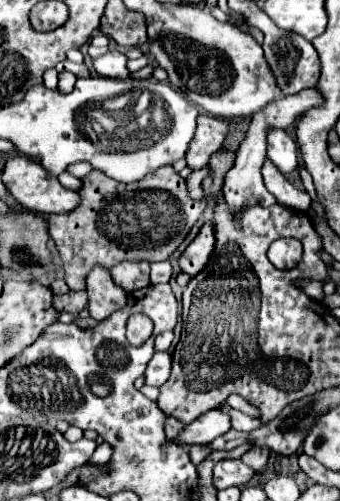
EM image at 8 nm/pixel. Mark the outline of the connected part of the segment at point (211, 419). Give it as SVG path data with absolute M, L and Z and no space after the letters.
M212 409L208 413L204 413L202 417L198 417L196 421L192 421L190 425L186 425L178 437L168 439L168 443L176 443L176 445L204 445L210 443L214 437L226 433L230 429L230 421L226 417L226 413L218 413L218 409Z

